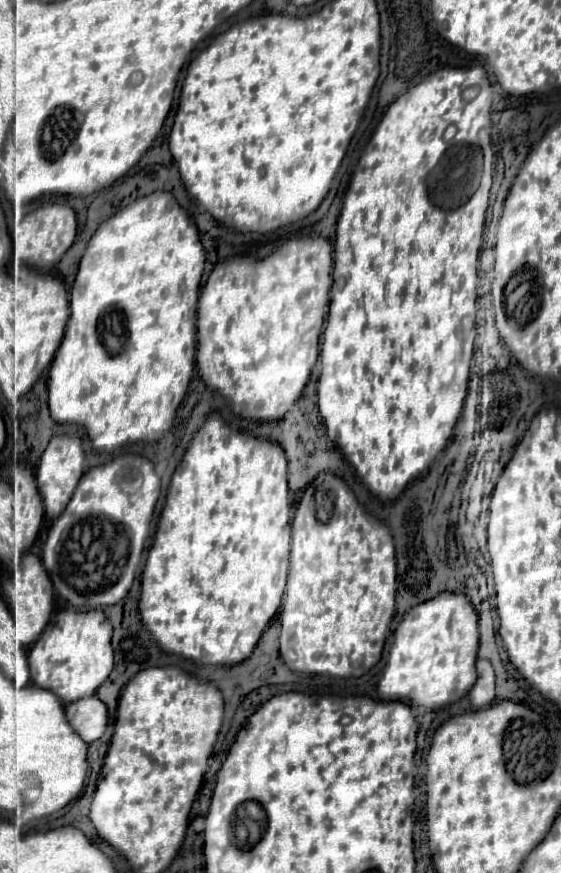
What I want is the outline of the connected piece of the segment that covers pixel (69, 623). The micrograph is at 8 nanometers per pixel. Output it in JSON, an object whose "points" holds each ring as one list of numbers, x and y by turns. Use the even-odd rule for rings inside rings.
{"points":[[60,610,52,616,46,630,30,650,30,674,32,684,46,688,62,698,62,704,96,694,102,682,114,668,114,650,110,644,112,624,102,612,76,614,72,610]]}

